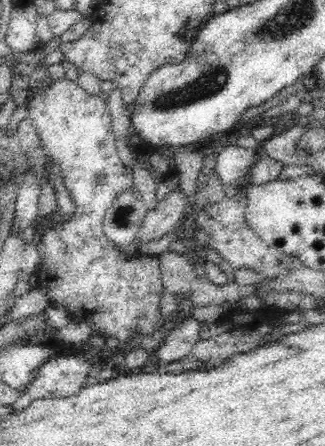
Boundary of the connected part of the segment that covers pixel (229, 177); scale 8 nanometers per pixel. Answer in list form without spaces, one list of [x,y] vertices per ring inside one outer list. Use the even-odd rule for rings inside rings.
[[[229,145],[224,150],[219,150],[214,174],[220,178],[222,185],[235,186],[238,180],[246,178],[246,174],[256,164],[258,152],[259,148],[246,149],[242,146]]]

